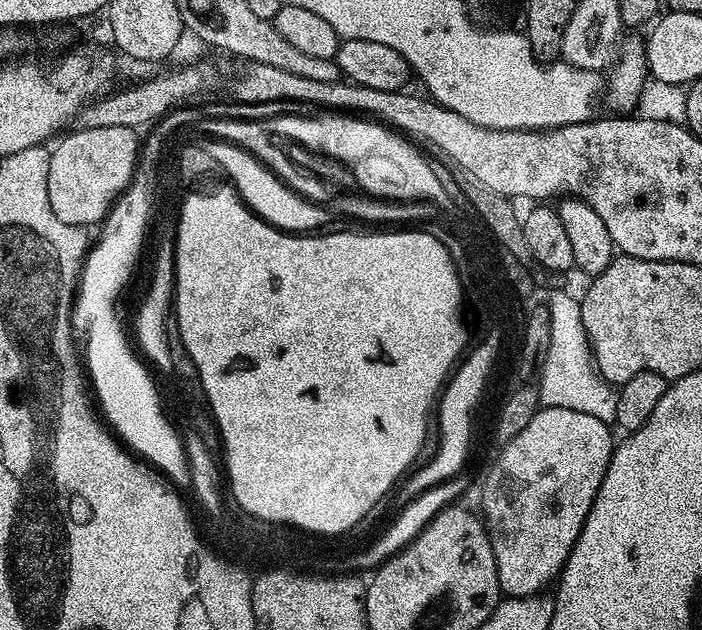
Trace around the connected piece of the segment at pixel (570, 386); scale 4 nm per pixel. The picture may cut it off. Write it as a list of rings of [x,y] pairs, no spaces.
[[[554,290],[548,296],[546,307],[550,314],[550,346],[541,361],[538,376],[540,384],[538,383],[537,395],[540,397],[541,405],[547,408],[577,410],[578,413],[590,414],[604,423],[613,423],[616,419],[617,391],[613,385],[600,379],[595,370],[591,344],[582,323],[580,300],[564,290]]]

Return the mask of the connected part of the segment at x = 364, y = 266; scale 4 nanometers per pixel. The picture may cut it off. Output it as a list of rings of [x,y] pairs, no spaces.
[[[218,194],[218,195],[217,195],[217,197],[216,197],[216,198],[215,198],[215,196],[191,196],[191,195],[190,195],[190,196],[188,196],[188,208],[184,208],[184,228],[180,228],[180,293],[179,293],[179,294],[178,294],[178,295],[176,295],[176,297],[178,297],[178,299],[179,299],[179,300],[180,300],[180,328],[184,328],[184,340],[188,340],[188,348],[192,348],[192,356],[196,356],[196,364],[200,364],[200,372],[204,372],[204,384],[208,384],[208,396],[212,396],[212,404],[216,404],[216,416],[220,416],[220,428],[224,428],[224,440],[228,440],[228,460],[232,460],[232,480],[236,480],[236,496],[240,496],[240,500],[244,500],[244,504],[248,504],[248,508],[252,508],[252,512],[260,512],[260,516],[276,516],[276,520],[296,520],[296,524],[308,524],[308,528],[324,528],[324,529],[325,529],[325,530],[327,530],[327,532],[336,532],[336,528],[348,528],[348,524],[352,524],[352,520],[356,520],[356,516],[360,516],[360,512],[364,512],[364,508],[368,508],[368,504],[372,504],[372,499],[373,499],[373,498],[374,498],[374,497],[376,497],[376,496],[380,496],[380,492],[383,492],[383,490],[384,490],[384,488],[386,488],[386,487],[387,487],[387,486],[388,486],[388,484],[389,484],[389,481],[391,481],[391,480],[392,480],[392,476],[396,476],[396,472],[400,472],[400,468],[404,468],[404,464],[407,464],[407,462],[408,462],[408,460],[410,460],[410,459],[411,459],[411,458],[412,458],[412,452],[416,452],[416,444],[420,444],[420,432],[424,432],[424,408],[428,408],[428,400],[432,400],[432,392],[436,392],[436,384],[440,384],[440,376],[444,376],[444,368],[448,368],[448,364],[452,364],[452,356],[456,356],[456,348],[466,348],[466,338],[464,338],[464,320],[463,320],[463,318],[462,318],[462,317],[460,317],[460,296],[461,296],[461,298],[462,298],[462,289],[461,289],[461,283],[460,283],[460,276],[459,276],[459,274],[458,274],[458,272],[457,272],[457,271],[456,271],[456,267],[455,267],[455,265],[454,265],[454,264],[453,264],[453,262],[452,262],[452,260],[451,260],[451,256],[450,256],[450,254],[448,254],[448,253],[447,253],[447,250],[445,250],[445,248],[444,248],[444,247],[443,247],[443,245],[441,245],[441,244],[440,244],[440,242],[439,242],[439,241],[437,241],[437,240],[436,240],[436,239],[435,239],[435,237],[434,237],[434,236],[433,236],[433,235],[432,235],[432,233],[431,233],[431,231],[428,231],[428,230],[424,230],[424,232],[388,232],[388,230],[382,230],[382,231],[381,231],[381,232],[379,232],[379,233],[378,233],[378,234],[370,234],[370,235],[368,235],[368,236],[328,236],[328,240],[288,240],[288,236],[276,236],[276,232],[268,232],[268,228],[264,228],[264,224],[256,224],[256,220],[252,220],[252,216],[248,216],[248,212],[244,212],[244,208],[239,208],[239,207],[238,207],[238,205],[237,205],[237,204],[236,204],[236,201],[232,201],[232,200],[231,200],[231,197],[227,197],[227,195],[226,195],[226,194]]]

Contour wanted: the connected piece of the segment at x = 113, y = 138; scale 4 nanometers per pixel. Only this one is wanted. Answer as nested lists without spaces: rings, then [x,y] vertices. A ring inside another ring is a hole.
[[[106,126],[102,130],[72,130],[72,133],[61,142],[57,148],[51,149],[52,157],[48,163],[48,197],[50,198],[50,206],[54,210],[54,214],[58,214],[58,218],[62,218],[62,222],[70,222],[71,224],[79,224],[81,226],[99,225],[101,221],[107,217],[112,211],[112,205],[120,198],[121,192],[132,183],[132,175],[136,172],[138,163],[138,140],[136,144],[137,133],[131,128],[123,128],[122,126]]]

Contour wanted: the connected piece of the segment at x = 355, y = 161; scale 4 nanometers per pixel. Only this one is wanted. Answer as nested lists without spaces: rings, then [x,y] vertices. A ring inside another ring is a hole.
[[[340,112],[319,114],[298,114],[298,122],[310,122],[312,132],[288,132],[290,138],[299,137],[306,147],[320,147],[352,163],[360,180],[364,180],[367,188],[376,188],[376,192],[388,192],[393,196],[413,195],[419,200],[423,196],[436,196],[444,208],[451,205],[451,196],[443,182],[429,162],[408,144],[410,142],[407,139],[372,120],[353,118]]]

